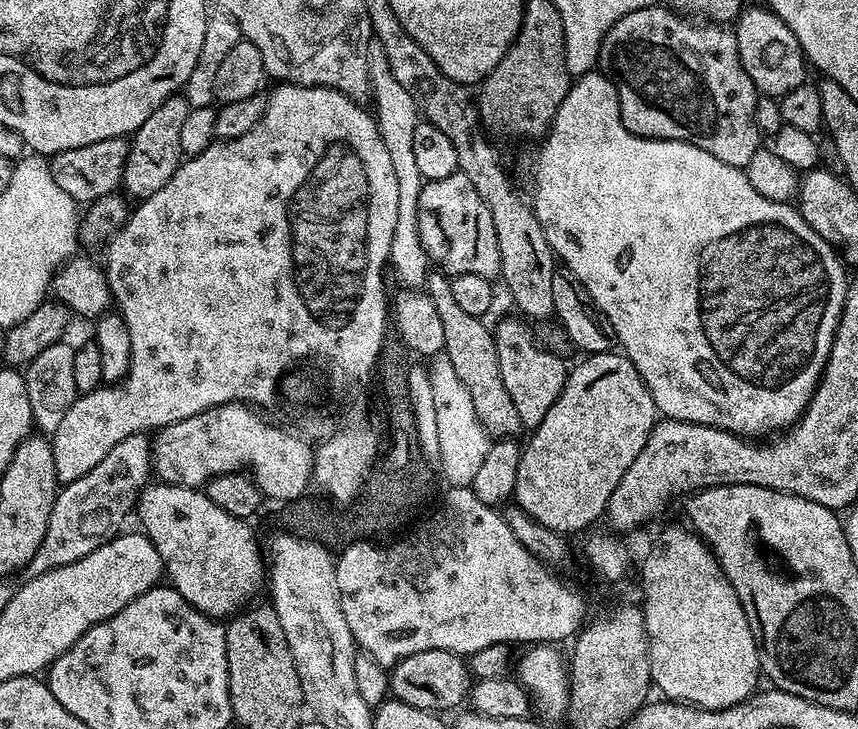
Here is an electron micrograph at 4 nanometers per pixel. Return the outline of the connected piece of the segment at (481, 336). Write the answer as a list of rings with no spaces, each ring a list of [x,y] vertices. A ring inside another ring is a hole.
[[[429,271],[427,278],[424,280],[423,291],[428,293],[428,296],[434,302],[434,307],[438,310],[438,318],[442,321],[442,330],[446,330],[444,353],[450,358],[454,371],[462,381],[462,386],[466,386],[466,390],[470,390],[470,398],[474,402],[474,414],[478,414],[478,420],[482,422],[482,426],[488,432],[489,437],[515,437],[517,435],[515,432],[521,431],[522,425],[518,418],[518,410],[514,407],[510,393],[506,390],[506,382],[502,382],[502,369],[498,366],[498,350],[492,337],[493,329],[489,325],[487,328],[481,317],[466,314],[466,310],[462,310],[462,306],[458,306],[458,302],[454,298],[452,280],[443,271]]]

